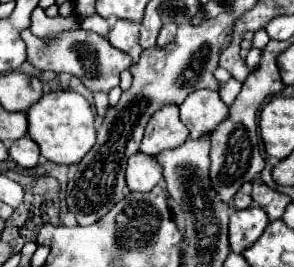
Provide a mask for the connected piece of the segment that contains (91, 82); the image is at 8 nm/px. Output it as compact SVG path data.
M24 30L22 36L28 46L28 62L30 64L34 64L40 70L52 70L56 74L62 74L62 72L74 74L92 92L98 92L98 90L110 92L114 86L118 86L120 72L128 70L132 66L132 58L128 54L112 48L110 42L102 36L98 36L96 32L88 32L88 30L62 32L56 38L44 40L44 42L42 42L42 38L36 38L30 30Z

